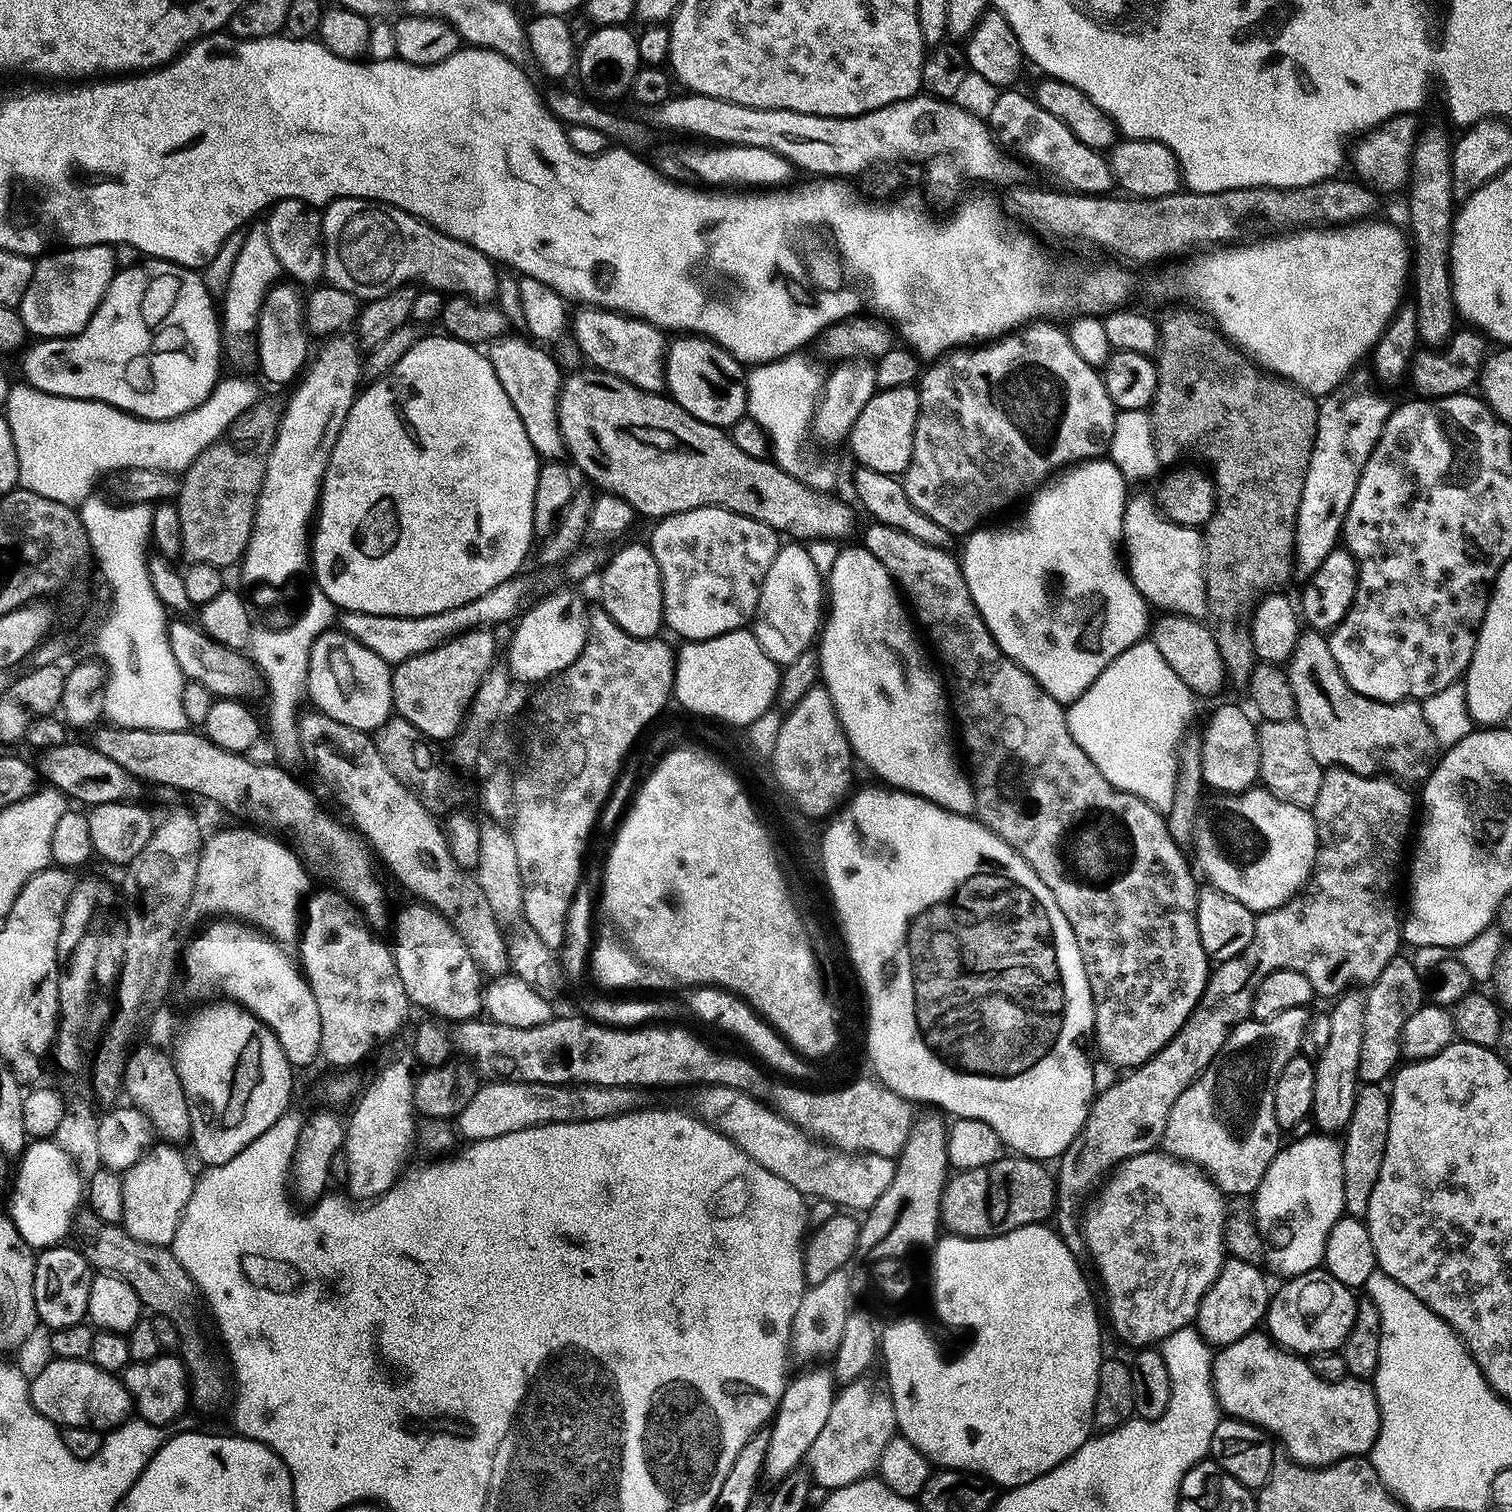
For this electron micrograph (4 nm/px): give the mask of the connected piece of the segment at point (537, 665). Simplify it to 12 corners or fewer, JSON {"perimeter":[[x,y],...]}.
{"perimeter":[[564,588],[515,621],[513,681],[566,670],[590,635],[584,600]]}

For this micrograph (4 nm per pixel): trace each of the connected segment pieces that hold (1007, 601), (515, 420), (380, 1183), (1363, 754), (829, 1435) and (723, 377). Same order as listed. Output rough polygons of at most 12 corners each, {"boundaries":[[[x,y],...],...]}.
{"boundaries":[[[1077,463],[967,533],[990,634],[1061,702],[1145,639],[1129,481]],[[477,345],[352,401],[310,568],[425,616],[521,571],[542,460]],[[384,1067],[347,1117],[355,1203],[398,1182],[414,1140],[414,1072]],[[1323,631],[1286,671],[1321,766],[1428,779],[1438,745],[1417,701],[1355,692]],[[843,1385],[806,1469],[817,1489],[879,1469],[898,1432],[891,1395]],[[705,336],[667,345],[667,395],[725,430],[746,416],[741,361]]]}

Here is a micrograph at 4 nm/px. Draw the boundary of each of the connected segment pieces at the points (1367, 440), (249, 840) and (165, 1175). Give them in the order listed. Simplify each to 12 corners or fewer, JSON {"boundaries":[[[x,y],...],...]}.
{"boundaries":[[[1371,371],[1319,401],[1292,551],[1307,582],[1338,548],[1394,404]],[[252,826],[203,841],[191,915],[295,945],[301,857]],[[160,1142],[123,1173],[122,1227],[171,1245],[194,1172]]]}

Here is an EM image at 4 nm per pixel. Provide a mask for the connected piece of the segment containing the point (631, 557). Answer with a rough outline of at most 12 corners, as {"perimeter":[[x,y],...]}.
{"perimeter":[[647,543],[618,549],[599,573],[599,607],[650,640],[664,623]]}

